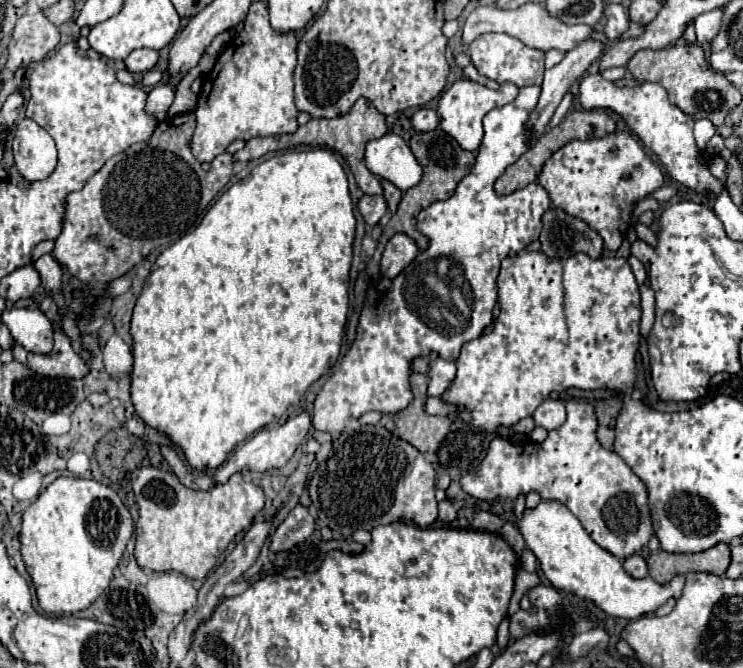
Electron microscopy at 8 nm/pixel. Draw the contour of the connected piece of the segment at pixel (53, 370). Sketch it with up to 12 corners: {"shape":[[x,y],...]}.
{"shape":[[54,324],[54,350],[28,354],[42,376],[84,378],[88,364]]}

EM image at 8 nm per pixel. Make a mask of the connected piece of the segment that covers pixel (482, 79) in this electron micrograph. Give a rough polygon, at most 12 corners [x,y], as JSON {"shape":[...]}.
{"shape":[[470,64],[464,70],[464,76],[472,82],[484,84],[488,88],[498,88],[498,82],[478,74]]}

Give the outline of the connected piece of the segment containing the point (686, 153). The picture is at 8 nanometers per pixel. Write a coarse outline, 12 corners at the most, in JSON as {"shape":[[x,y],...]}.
{"shape":[[580,82],[582,108],[618,112],[680,184],[722,192],[694,120],[664,88]]}

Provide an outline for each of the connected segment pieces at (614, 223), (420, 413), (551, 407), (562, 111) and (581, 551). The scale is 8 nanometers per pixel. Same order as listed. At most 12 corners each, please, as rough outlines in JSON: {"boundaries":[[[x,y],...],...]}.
{"boundaries":[[[628,132],[570,140],[538,184],[616,252],[664,174]],[[412,374],[414,400],[396,414],[394,436],[434,454],[450,430],[424,412],[428,378]],[[544,400],[536,412],[536,426],[547,431],[566,420],[562,400]],[[572,94],[562,100],[554,118],[550,120],[548,128],[554,128],[556,124],[564,120],[570,104]],[[558,502],[518,522],[554,588],[638,620],[686,576],[632,578]]]}

